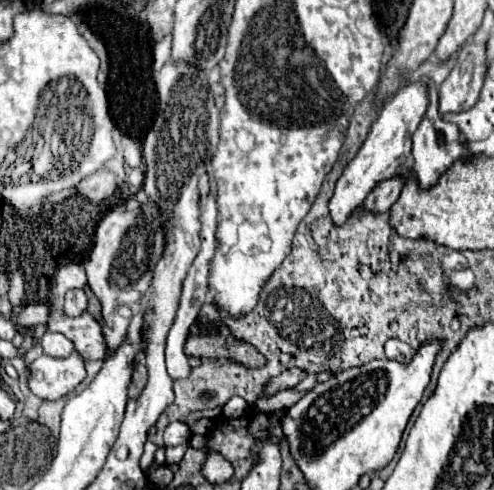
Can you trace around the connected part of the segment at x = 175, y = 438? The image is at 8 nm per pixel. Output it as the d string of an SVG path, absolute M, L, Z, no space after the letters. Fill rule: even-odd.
M170 421L164 431L164 445L176 447L176 445L188 445L190 441L190 429L182 421Z

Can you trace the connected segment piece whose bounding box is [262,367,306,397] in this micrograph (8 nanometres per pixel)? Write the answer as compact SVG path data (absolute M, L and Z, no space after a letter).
M292 367L292 369L286 369L284 373L280 373L278 377L272 377L266 385L264 385L264 393L266 397L272 397L276 395L278 391L284 391L284 389L294 389L302 379L306 377L306 371L300 369L300 367Z

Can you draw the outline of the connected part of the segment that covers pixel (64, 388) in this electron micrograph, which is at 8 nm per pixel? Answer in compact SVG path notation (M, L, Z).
M72 351L68 357L42 355L30 365L30 389L42 399L60 399L72 393L86 377L84 357Z

